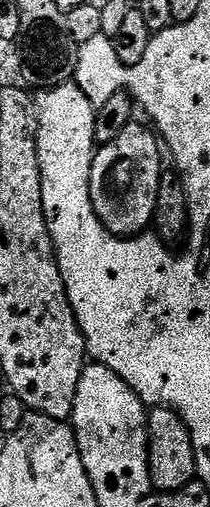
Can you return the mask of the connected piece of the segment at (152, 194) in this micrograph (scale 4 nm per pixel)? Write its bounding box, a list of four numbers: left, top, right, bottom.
[91,122,163,238]

